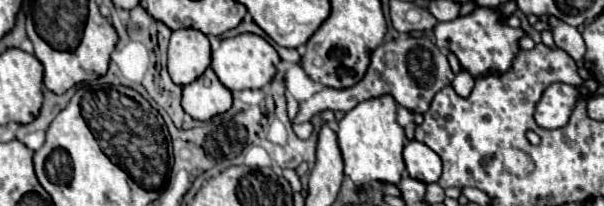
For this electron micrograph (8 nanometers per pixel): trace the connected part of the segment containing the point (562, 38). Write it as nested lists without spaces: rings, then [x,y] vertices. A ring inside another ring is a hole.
[[[550,16],[550,18],[546,20],[546,24],[548,24],[550,30],[552,30],[552,36],[554,36],[556,46],[562,48],[562,50],[566,50],[576,62],[580,62],[580,60],[584,58],[584,52],[586,52],[586,46],[584,46],[584,42],[582,42],[580,32],[578,32],[574,26],[562,22],[562,20],[556,18],[556,16]]]

